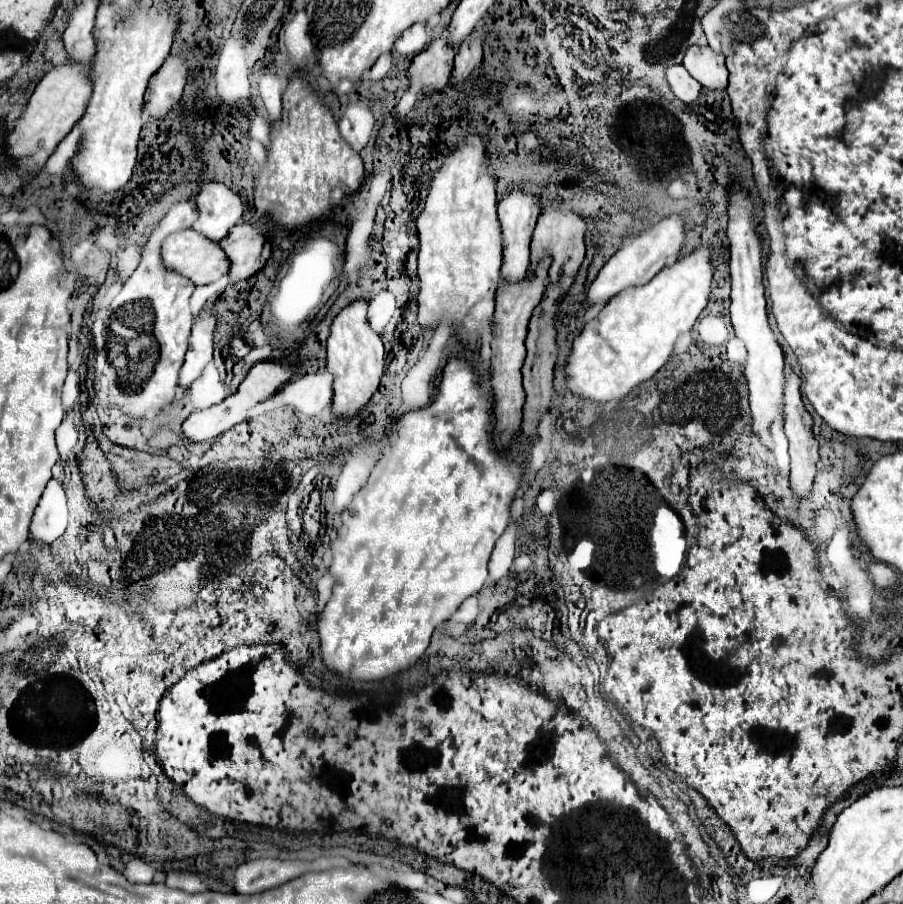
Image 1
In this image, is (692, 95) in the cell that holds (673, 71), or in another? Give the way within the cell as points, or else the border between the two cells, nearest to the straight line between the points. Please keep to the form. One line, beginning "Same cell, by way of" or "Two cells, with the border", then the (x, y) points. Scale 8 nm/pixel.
Same cell, by way of (680, 84)

